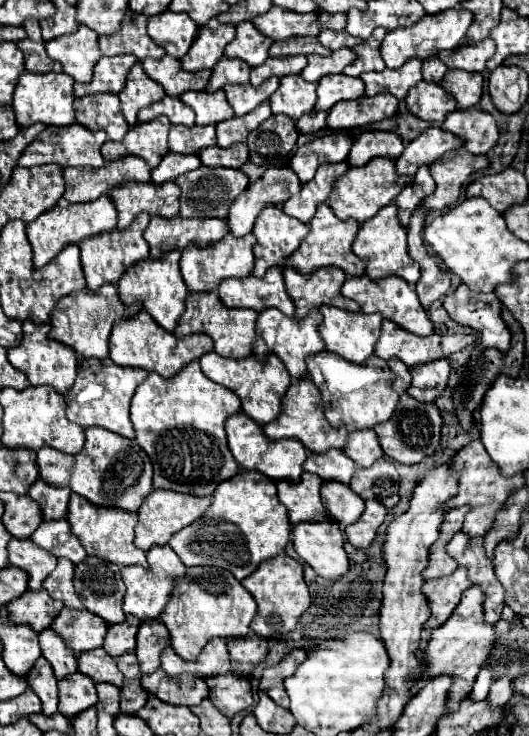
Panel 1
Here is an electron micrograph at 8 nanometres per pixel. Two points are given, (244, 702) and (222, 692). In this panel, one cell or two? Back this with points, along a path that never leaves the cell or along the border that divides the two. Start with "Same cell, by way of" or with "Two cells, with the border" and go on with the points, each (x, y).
Same cell, by way of (233, 702)

